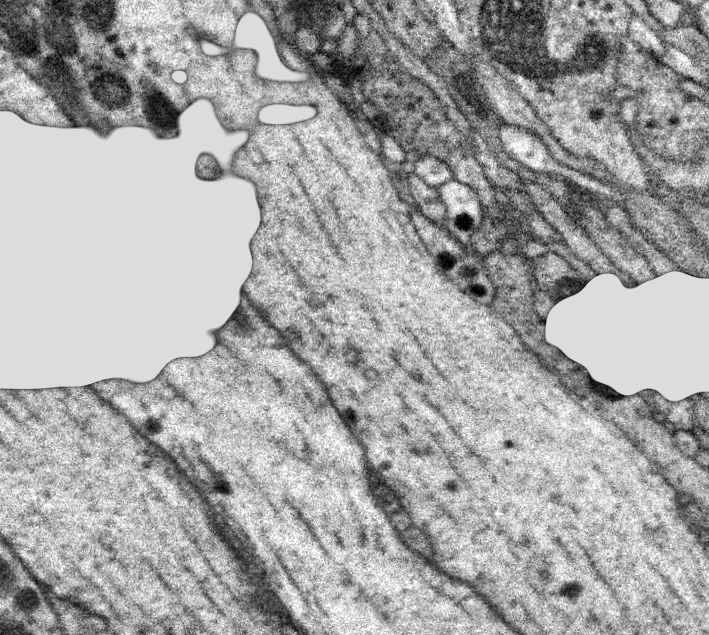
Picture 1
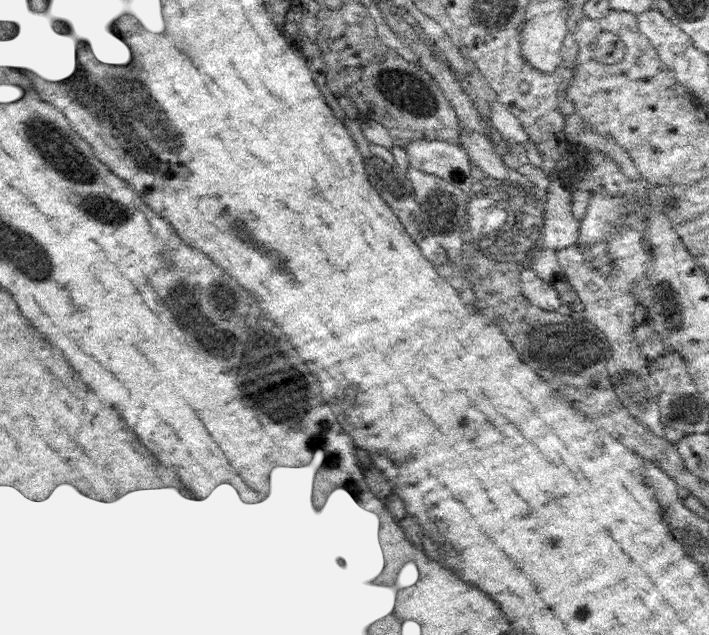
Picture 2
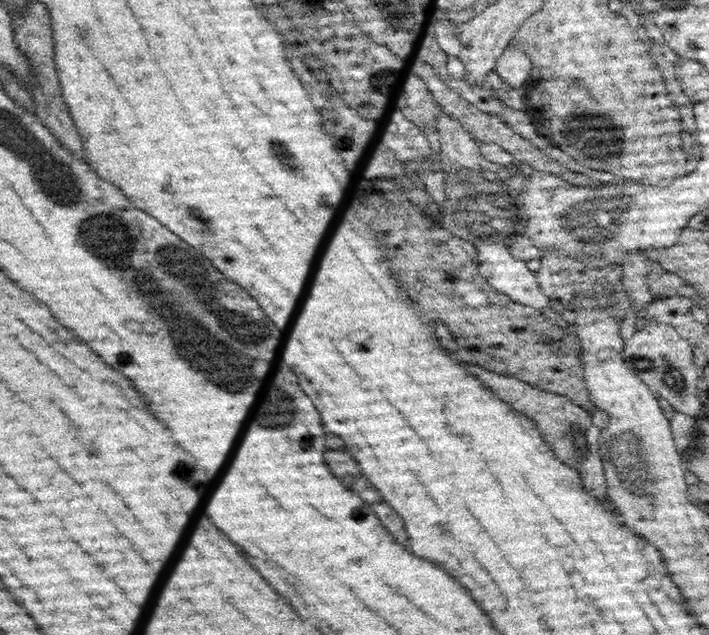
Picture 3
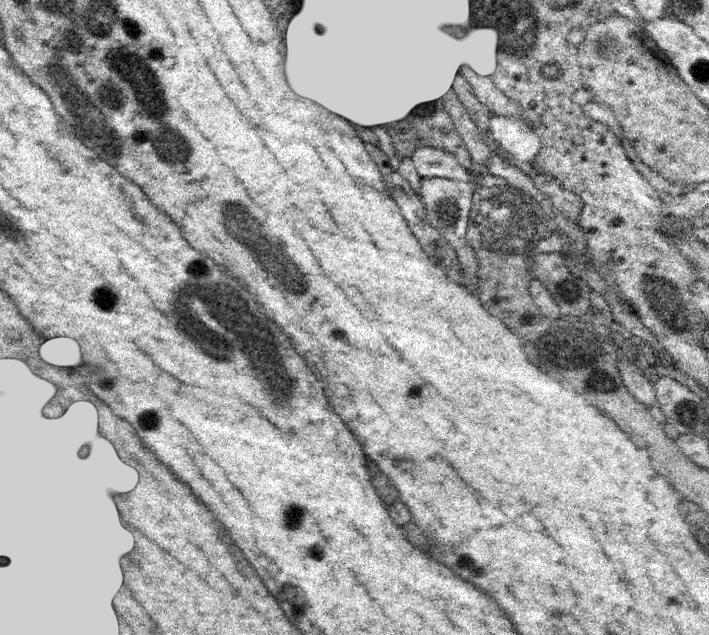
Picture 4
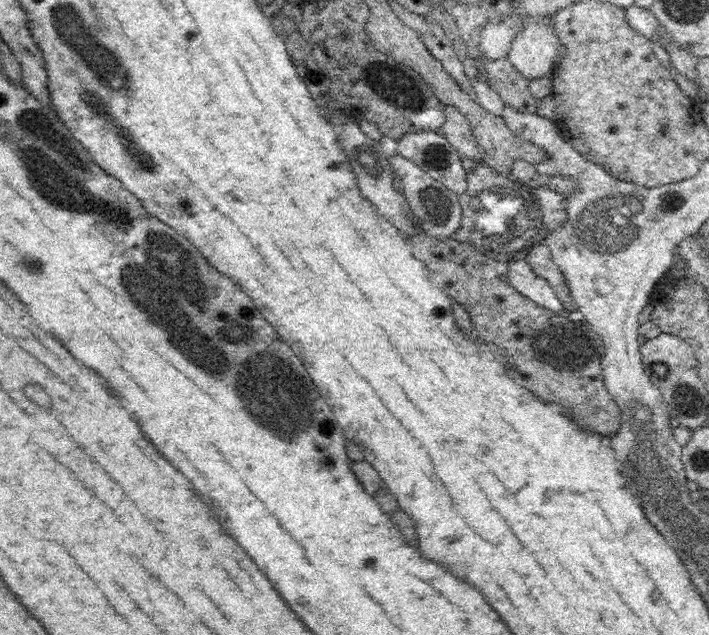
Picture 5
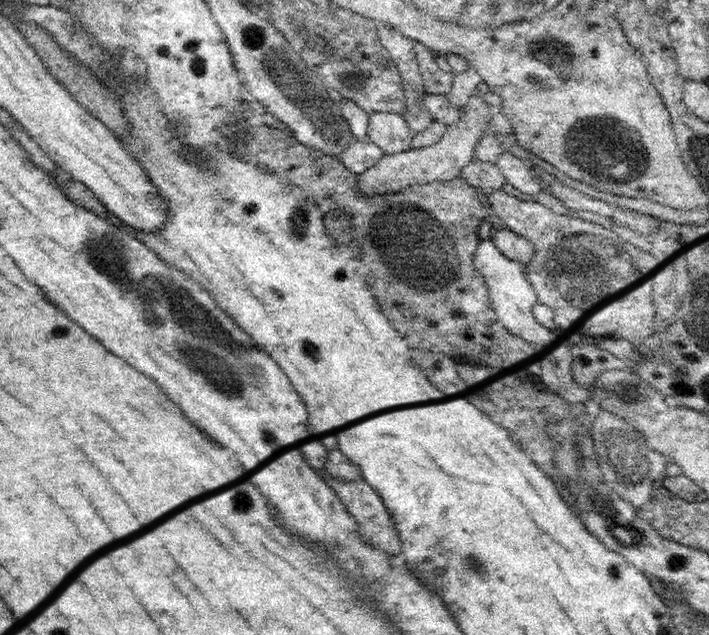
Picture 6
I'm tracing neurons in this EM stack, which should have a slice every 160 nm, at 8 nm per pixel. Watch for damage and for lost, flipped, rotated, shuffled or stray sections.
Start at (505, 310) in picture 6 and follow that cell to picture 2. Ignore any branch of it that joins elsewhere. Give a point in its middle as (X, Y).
(540, 292)

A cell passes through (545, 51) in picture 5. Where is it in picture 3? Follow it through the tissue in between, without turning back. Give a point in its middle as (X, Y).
(513, 66)

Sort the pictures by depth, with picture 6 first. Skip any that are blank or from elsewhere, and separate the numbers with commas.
6, 3, 5, 2, 4, 1

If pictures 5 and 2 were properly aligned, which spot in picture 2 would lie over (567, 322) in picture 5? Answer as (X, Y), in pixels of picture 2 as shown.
(567, 322)

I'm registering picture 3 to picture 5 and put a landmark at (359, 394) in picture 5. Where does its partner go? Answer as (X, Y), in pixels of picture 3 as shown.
(345, 387)

